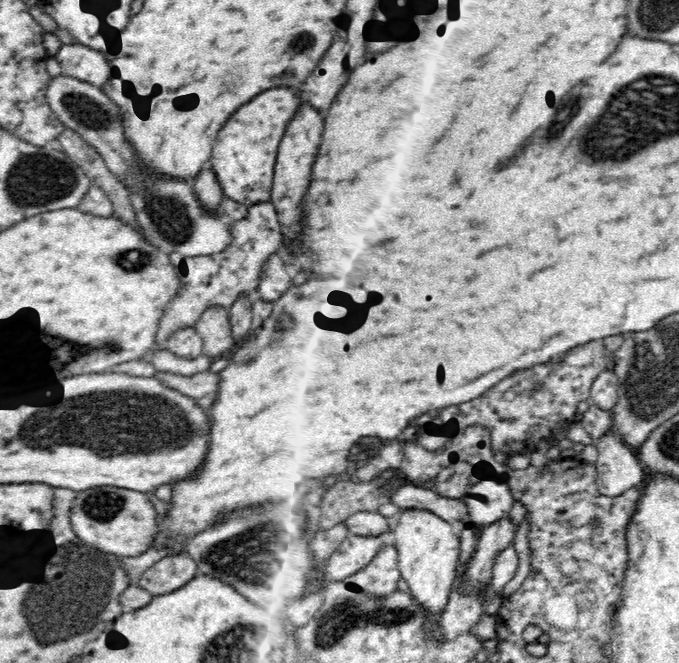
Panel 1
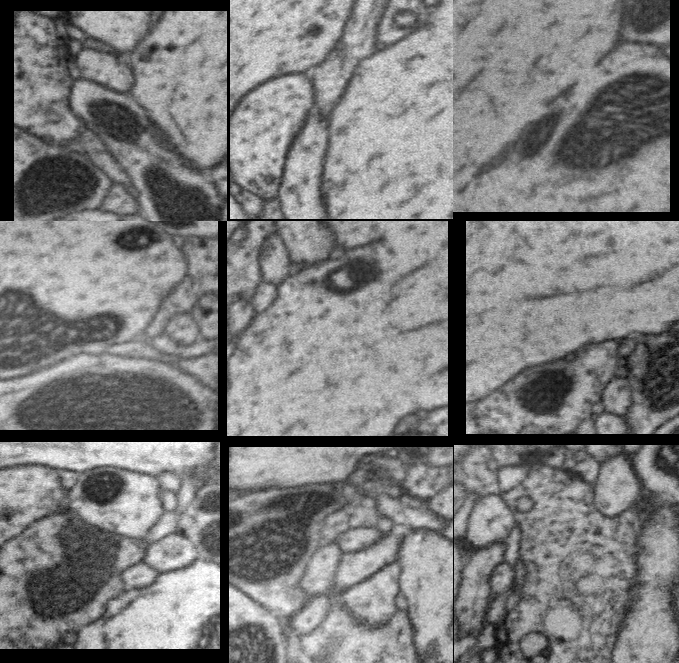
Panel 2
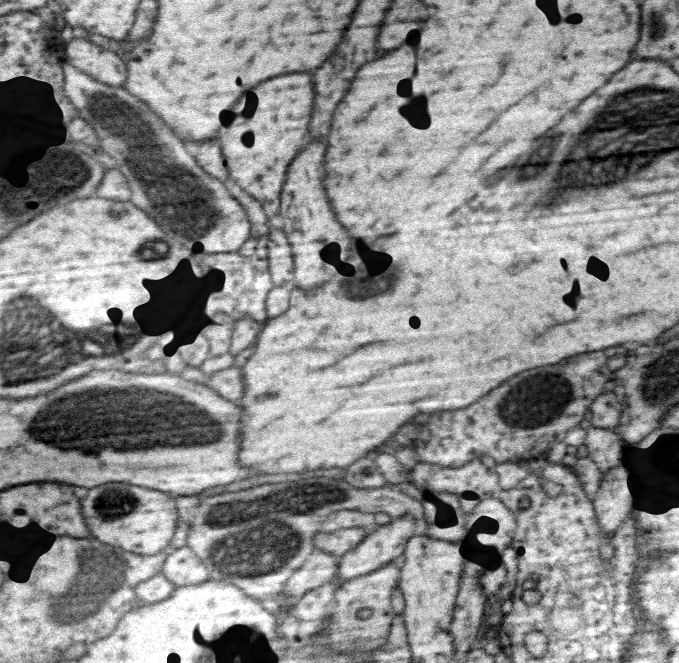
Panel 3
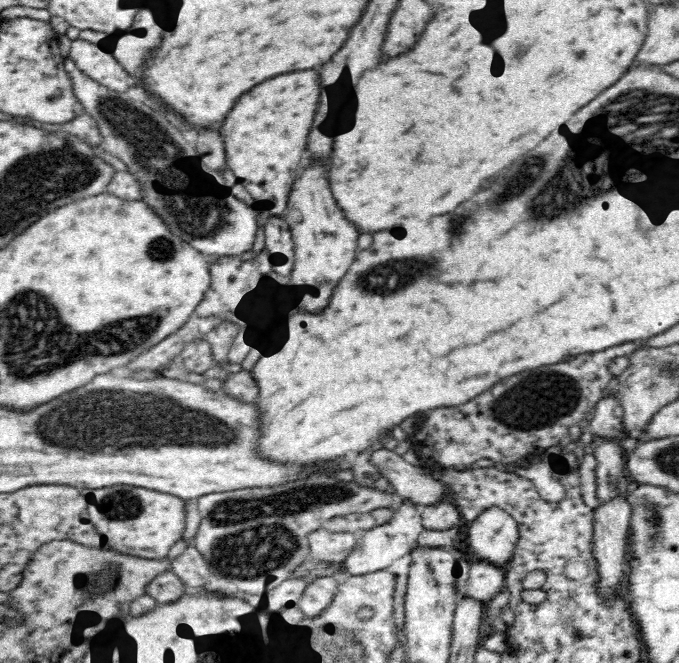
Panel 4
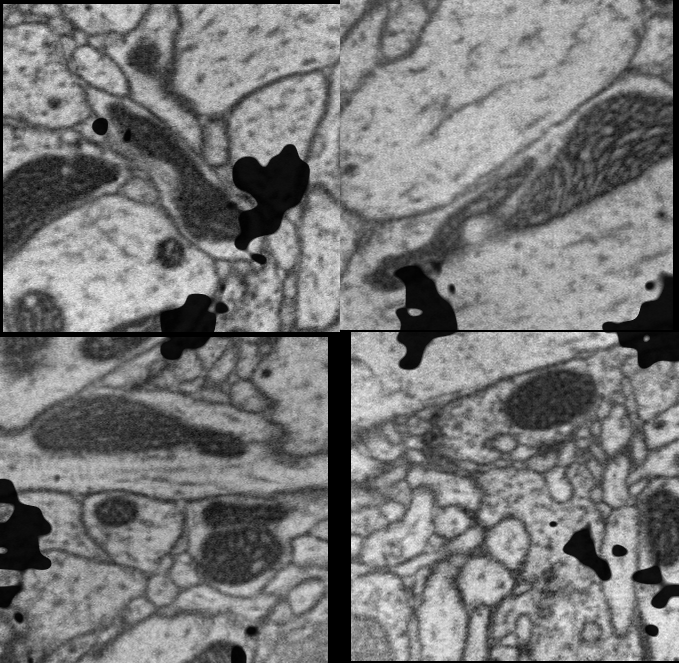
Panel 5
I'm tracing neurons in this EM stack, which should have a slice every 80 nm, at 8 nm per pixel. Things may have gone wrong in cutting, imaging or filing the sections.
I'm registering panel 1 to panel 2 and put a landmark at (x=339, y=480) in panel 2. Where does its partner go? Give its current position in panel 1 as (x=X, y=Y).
(x=339, y=468)

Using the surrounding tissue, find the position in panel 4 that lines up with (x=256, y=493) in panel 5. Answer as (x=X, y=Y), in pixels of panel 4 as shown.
(x=268, y=488)

